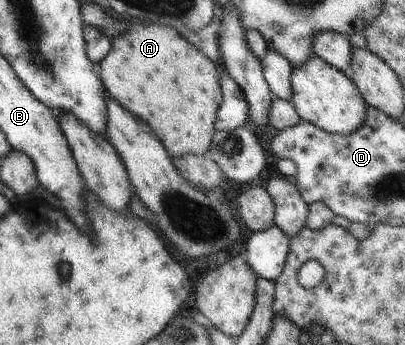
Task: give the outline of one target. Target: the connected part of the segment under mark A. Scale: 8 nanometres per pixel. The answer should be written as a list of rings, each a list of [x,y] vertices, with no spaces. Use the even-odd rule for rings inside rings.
[[[145,22],[131,23],[124,32],[112,39],[109,53],[100,61],[104,88],[111,98],[151,125],[171,158],[185,154],[205,155],[216,132],[214,123],[222,102],[217,67],[201,50],[181,36],[176,28]]]

